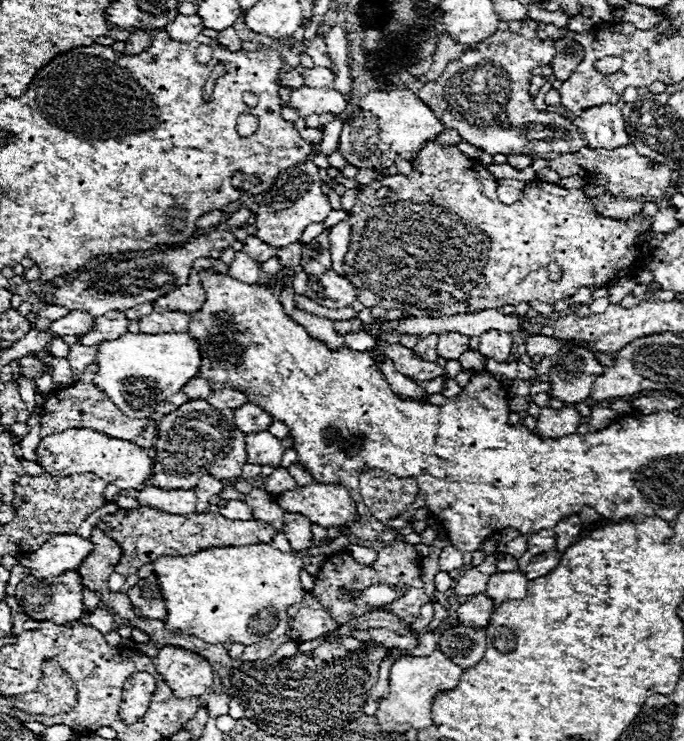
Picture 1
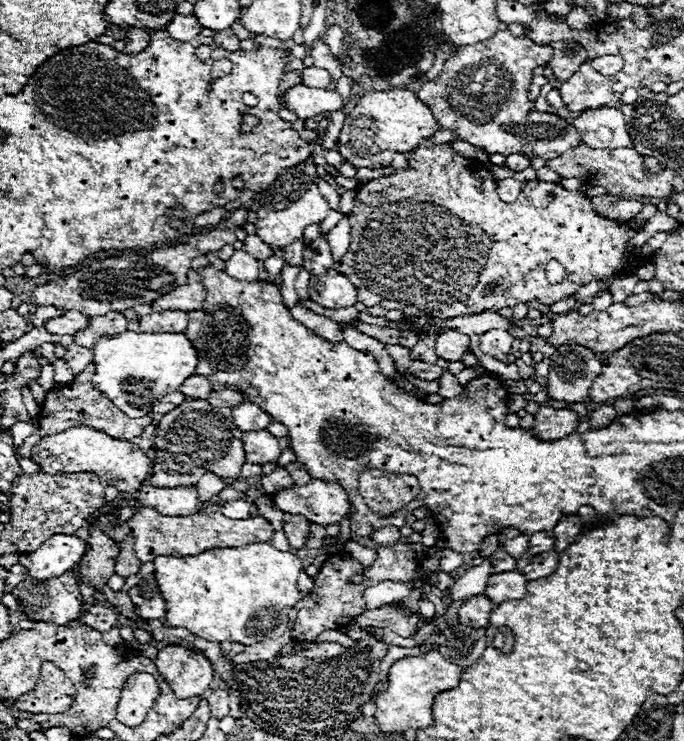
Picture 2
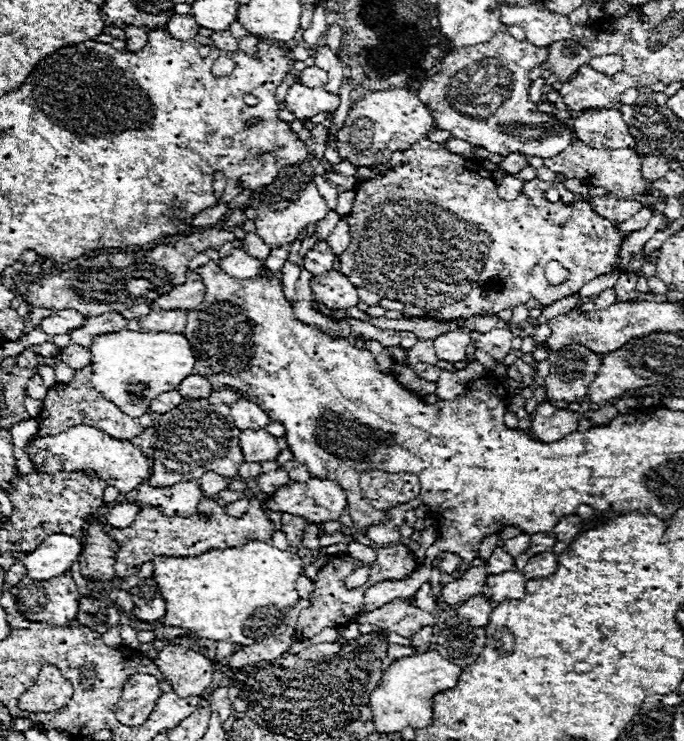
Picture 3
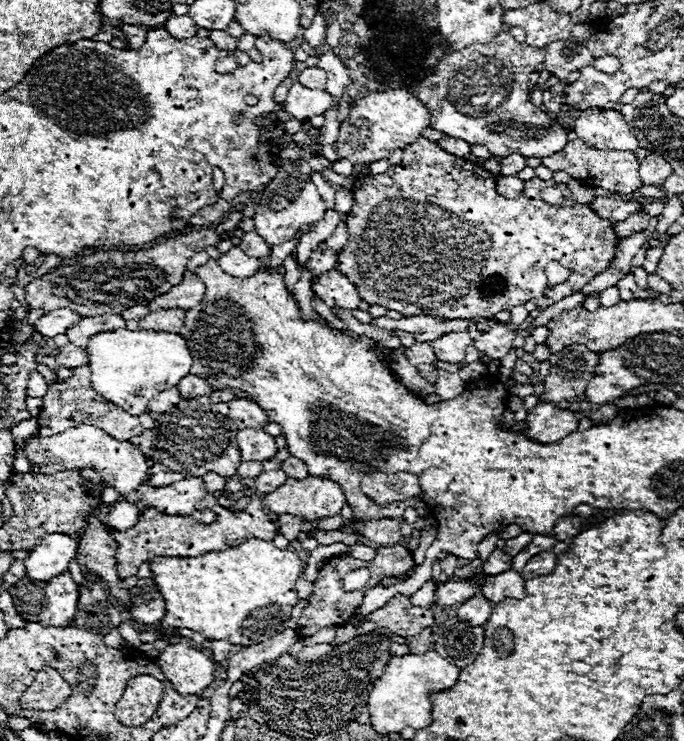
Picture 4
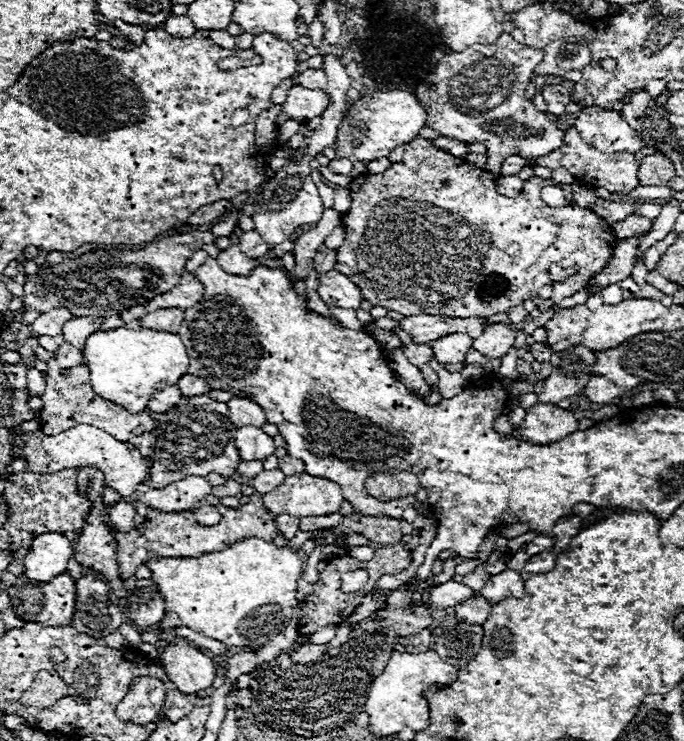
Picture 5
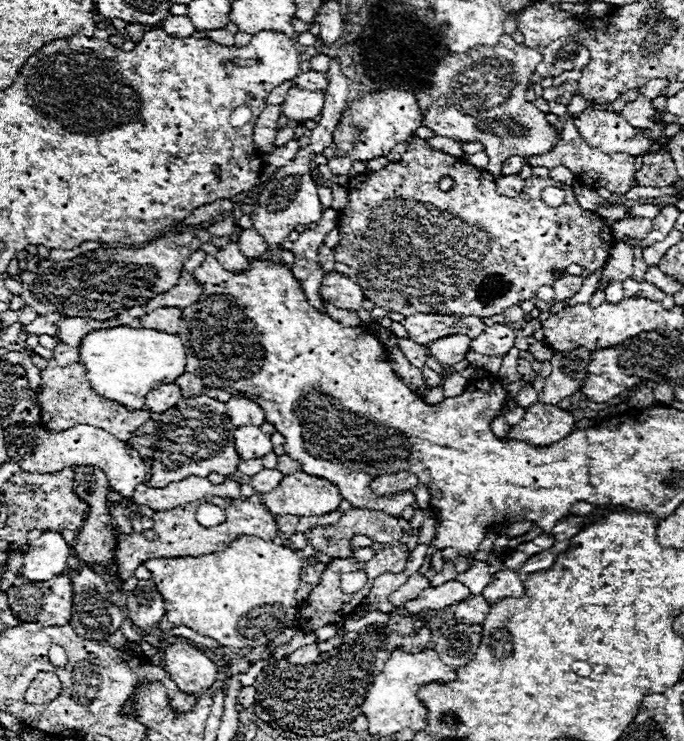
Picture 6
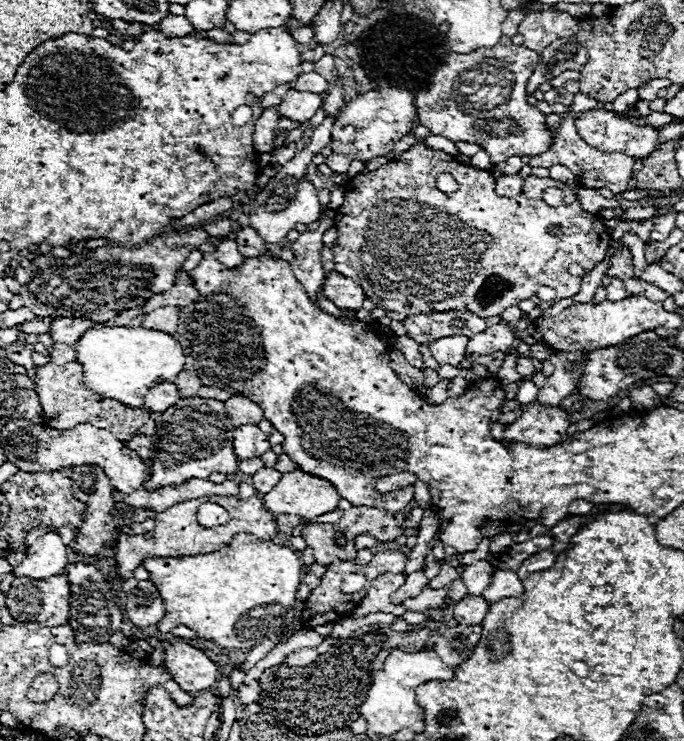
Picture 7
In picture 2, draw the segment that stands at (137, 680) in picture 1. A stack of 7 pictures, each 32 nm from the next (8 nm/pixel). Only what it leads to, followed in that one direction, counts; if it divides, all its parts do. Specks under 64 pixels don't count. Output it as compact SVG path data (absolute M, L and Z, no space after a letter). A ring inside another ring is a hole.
M138 674L130 676L124 684L122 698L118 704L118 720L122 720L124 724L140 724L146 718L154 696L158 696L154 678Z

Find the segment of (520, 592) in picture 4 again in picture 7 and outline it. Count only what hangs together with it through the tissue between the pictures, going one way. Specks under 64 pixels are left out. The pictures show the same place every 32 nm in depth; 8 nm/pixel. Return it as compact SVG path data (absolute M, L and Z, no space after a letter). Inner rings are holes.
M498 570L492 576L492 582L488 584L488 588L482 592L484 600L488 604L498 602L502 598L518 598L524 594L524 586L522 580L518 578L518 574L514 570Z

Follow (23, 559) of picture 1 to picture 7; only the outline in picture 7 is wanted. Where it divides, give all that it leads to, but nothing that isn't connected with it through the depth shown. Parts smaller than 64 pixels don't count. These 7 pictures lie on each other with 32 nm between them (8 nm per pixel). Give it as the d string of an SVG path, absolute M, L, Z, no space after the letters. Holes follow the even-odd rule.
M46 532L34 544L28 546L22 564L14 570L16 578L26 576L34 580L46 580L50 576L58 576L64 572L66 560L66 544L62 542L60 534Z

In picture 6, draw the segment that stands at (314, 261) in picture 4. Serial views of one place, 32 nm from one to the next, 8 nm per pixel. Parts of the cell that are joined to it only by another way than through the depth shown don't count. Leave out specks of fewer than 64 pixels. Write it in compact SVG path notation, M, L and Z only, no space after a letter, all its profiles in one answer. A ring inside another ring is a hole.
M322 246L320 252L318 252L318 264L320 264L320 270L322 272L332 272L334 270L334 250L332 248L326 248Z

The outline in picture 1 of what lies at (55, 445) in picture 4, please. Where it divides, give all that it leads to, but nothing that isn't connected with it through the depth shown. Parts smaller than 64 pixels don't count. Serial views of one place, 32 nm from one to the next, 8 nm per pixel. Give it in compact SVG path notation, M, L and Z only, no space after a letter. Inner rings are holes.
M66 430L62 434L46 436L38 450L38 464L46 468L52 476L74 476L74 474L96 474L106 480L106 484L114 484L120 490L140 490L142 482L152 476L154 460L146 454L144 448L132 444L128 440L110 438L102 432L92 430Z

